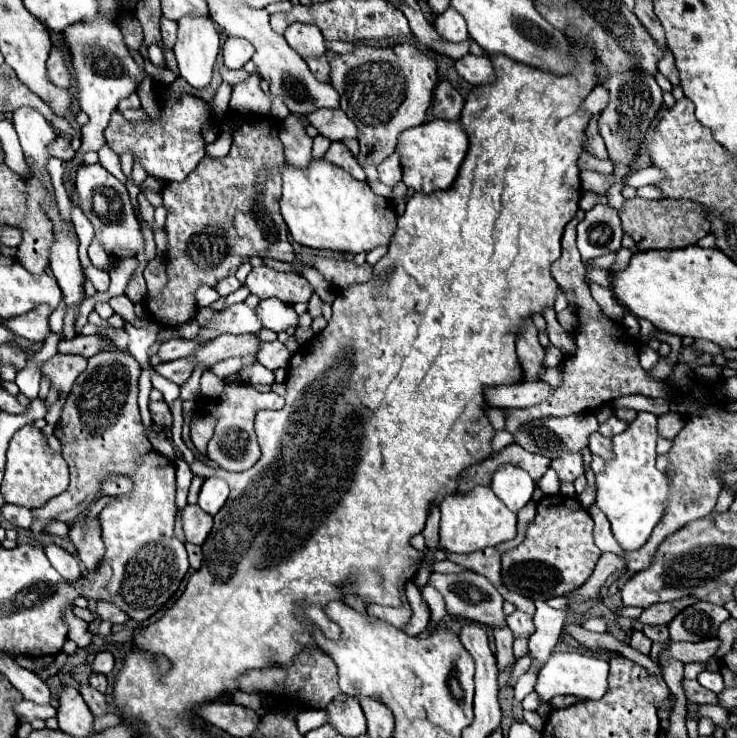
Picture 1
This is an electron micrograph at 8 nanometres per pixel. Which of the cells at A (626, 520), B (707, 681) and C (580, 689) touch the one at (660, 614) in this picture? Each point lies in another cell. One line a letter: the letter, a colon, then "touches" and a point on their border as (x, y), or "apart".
A: apart
B: apart
C: apart

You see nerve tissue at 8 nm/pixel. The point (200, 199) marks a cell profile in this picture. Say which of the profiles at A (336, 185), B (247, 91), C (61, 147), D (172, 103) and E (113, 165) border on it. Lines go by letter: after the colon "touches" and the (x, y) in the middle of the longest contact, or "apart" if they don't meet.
A: touches (281, 191)
B: touches (257, 116)
C: apart
D: touches (187, 175)
E: apart

